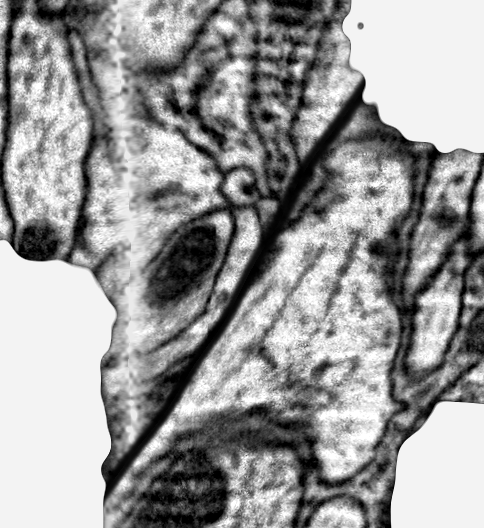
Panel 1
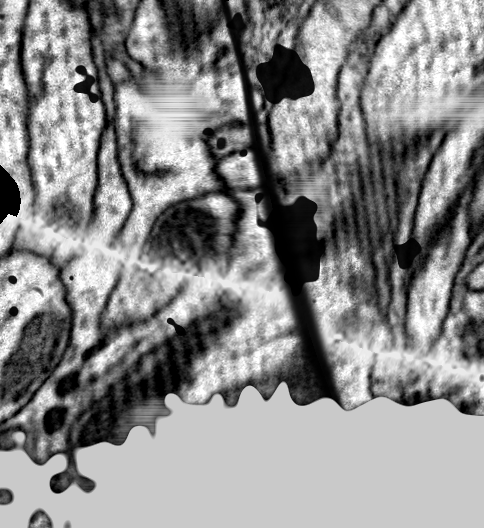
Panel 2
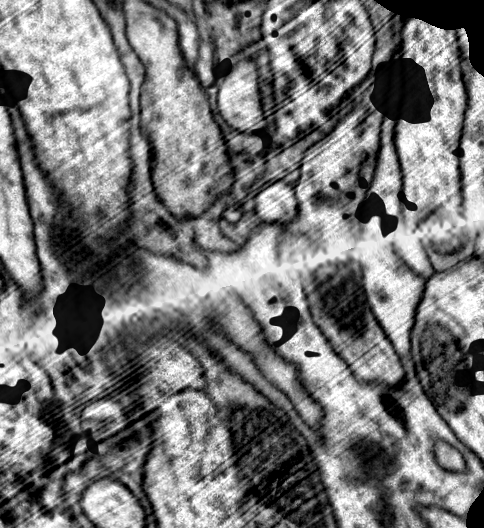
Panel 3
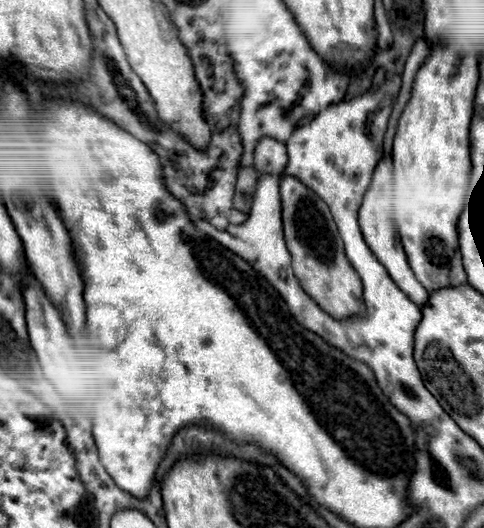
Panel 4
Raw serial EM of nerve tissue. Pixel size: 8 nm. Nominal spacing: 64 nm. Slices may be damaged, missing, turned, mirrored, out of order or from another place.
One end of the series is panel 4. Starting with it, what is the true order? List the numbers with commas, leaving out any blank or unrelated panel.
4, 1, 2, 3

